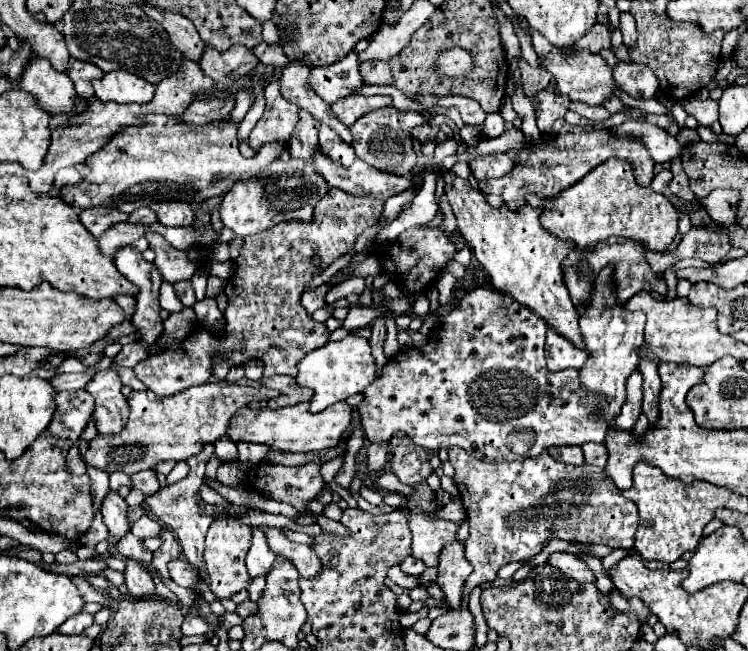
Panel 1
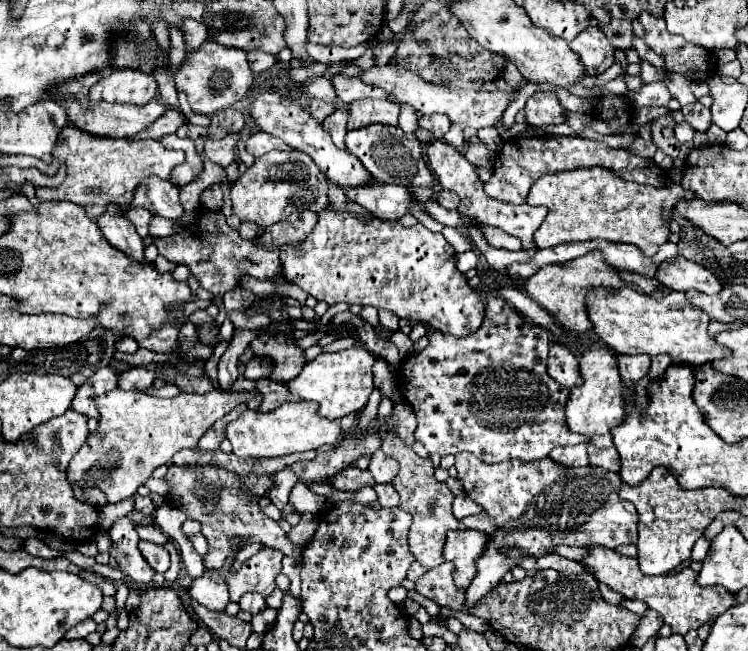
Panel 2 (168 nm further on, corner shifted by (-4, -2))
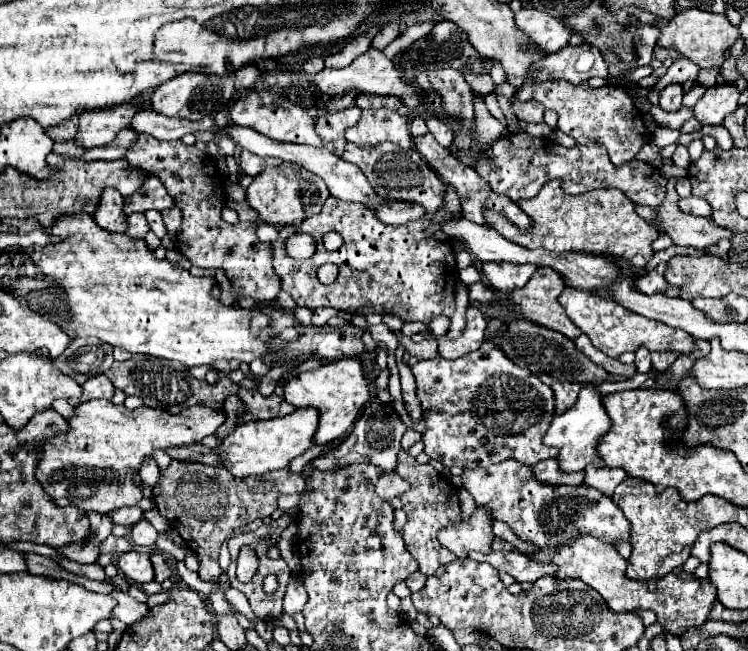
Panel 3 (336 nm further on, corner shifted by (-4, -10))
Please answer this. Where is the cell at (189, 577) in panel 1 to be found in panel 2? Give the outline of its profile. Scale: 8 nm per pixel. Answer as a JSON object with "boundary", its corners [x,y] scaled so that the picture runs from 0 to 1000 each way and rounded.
{"boundary":[[[275,876],[267,888],[262,888],[257,894],[254,903],[254,916],[267,925],[270,931],[275,931],[278,937],[291,937],[299,940],[302,931],[307,928],[307,916],[305,916],[305,900],[299,894],[305,879],[294,876]]]}

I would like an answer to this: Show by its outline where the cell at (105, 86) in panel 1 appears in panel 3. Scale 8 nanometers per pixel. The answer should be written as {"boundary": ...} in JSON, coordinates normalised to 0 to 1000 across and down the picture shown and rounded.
{"boundary":[[[193,147],[147,166],[112,169],[107,175],[107,197],[102,206],[102,218],[112,227],[147,221],[160,200],[174,194],[179,175],[190,169],[190,163],[193,163]]]}

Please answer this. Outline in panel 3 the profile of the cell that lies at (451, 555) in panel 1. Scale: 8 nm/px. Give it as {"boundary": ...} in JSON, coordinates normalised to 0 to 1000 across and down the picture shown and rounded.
{"boundary":[[[636,780],[628,799],[588,814],[586,833],[602,848],[607,848],[612,857],[626,857],[626,851],[634,845],[652,851],[658,845],[658,829],[660,829],[655,799],[658,793],[650,790],[650,783]]]}

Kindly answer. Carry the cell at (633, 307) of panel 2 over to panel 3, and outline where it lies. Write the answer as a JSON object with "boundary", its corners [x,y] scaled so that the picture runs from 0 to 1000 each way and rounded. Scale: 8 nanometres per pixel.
{"boundary":[[[757,442],[754,452],[749,452],[749,467],[757,473],[757,482],[765,488],[765,495],[781,513],[786,513],[791,528],[807,544],[813,544],[816,550],[826,550],[829,544],[848,541],[850,535],[858,535],[858,531],[866,535],[869,541],[925,544],[930,538],[930,522],[920,510],[888,501],[885,495],[877,495],[877,492],[866,492],[864,485],[856,485],[832,470],[824,470],[813,458],[802,458],[770,442]]]}

